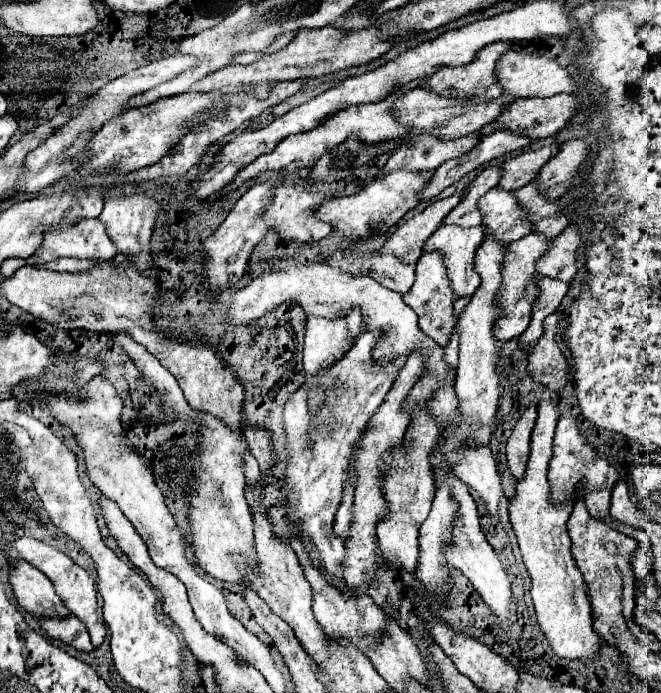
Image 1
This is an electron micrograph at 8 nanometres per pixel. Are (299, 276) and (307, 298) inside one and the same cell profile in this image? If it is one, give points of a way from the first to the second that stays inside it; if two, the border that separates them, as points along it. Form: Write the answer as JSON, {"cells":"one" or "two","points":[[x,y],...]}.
{"cells":"one","points":[[306,286]]}

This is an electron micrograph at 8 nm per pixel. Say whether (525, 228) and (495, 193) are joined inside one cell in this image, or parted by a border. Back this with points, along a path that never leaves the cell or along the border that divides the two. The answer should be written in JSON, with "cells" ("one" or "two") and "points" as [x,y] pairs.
{"cells":"one","points":[[524,222]]}

